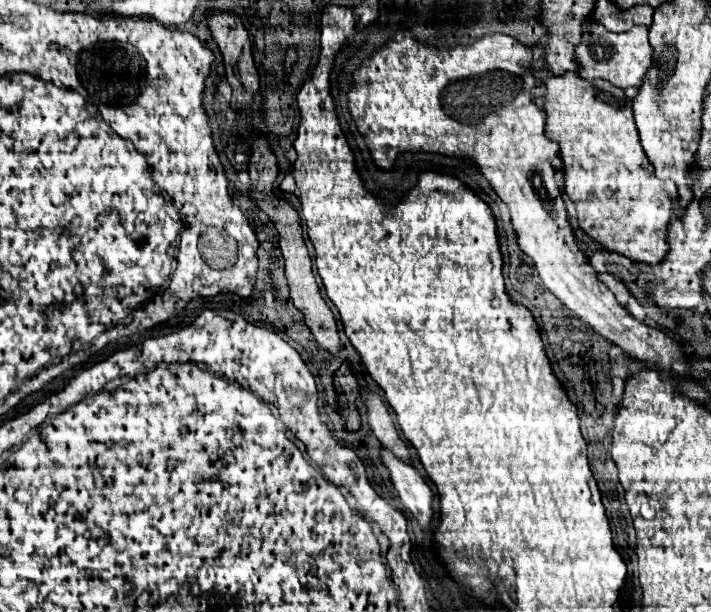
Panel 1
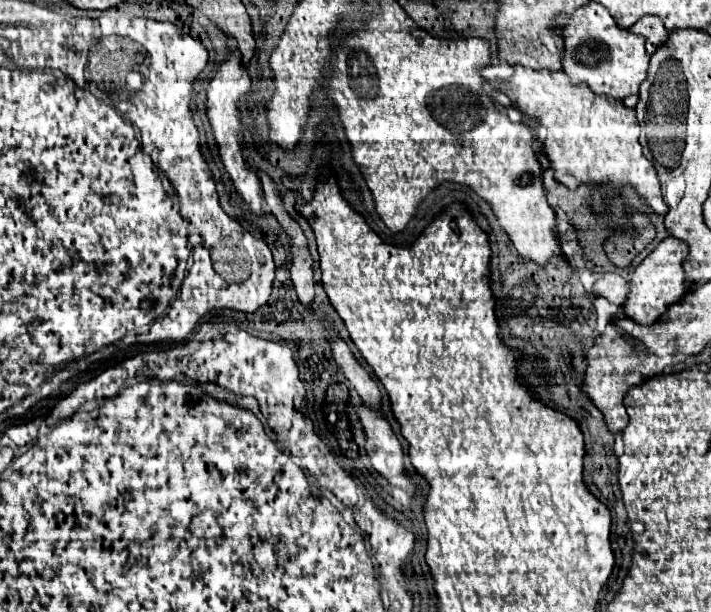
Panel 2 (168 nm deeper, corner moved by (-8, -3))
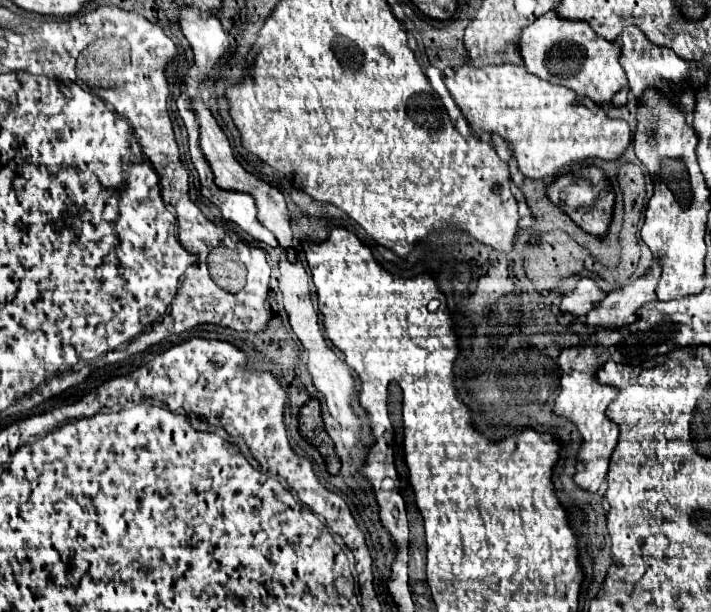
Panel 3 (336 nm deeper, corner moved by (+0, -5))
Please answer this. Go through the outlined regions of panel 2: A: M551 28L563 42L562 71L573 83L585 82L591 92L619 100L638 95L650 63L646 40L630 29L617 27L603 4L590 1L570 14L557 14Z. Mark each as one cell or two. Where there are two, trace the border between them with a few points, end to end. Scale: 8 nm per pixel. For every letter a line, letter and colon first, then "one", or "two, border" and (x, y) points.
A: one

